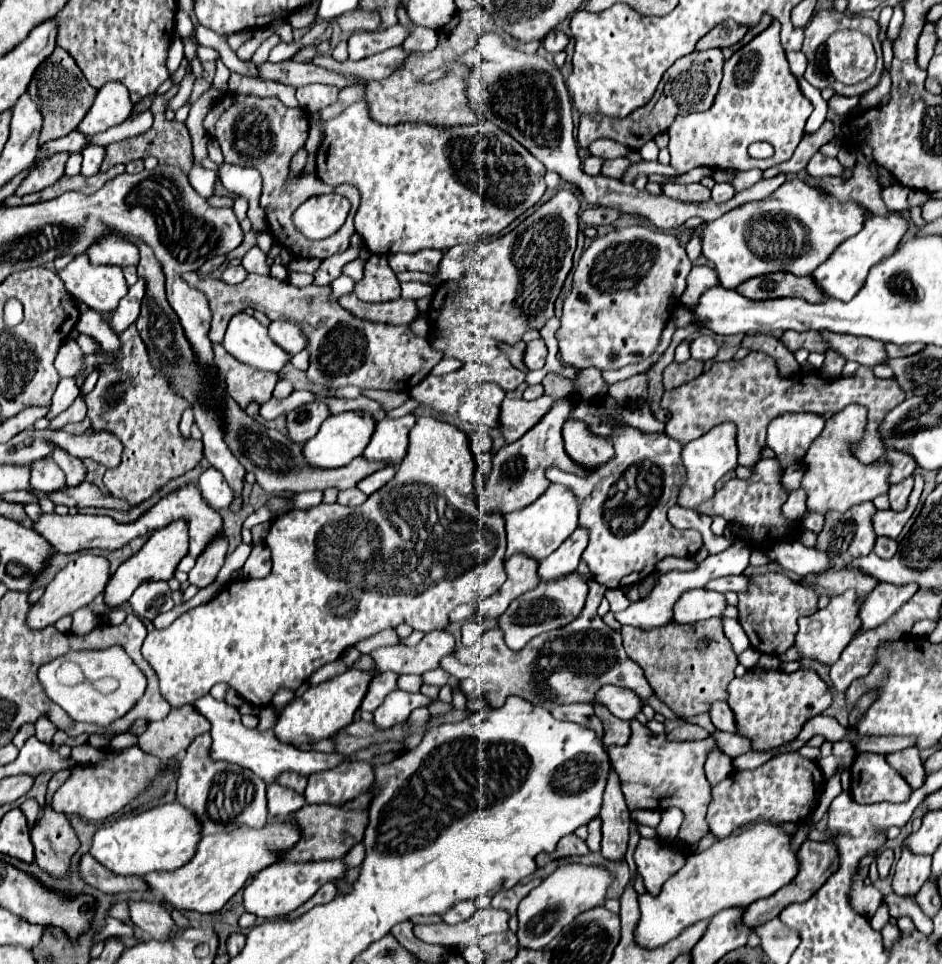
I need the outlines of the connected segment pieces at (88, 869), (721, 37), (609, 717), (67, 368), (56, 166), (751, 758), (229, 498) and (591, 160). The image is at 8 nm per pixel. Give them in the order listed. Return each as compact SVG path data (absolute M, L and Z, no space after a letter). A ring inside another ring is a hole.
M84 855L80 863L80 875L82 879L104 891L104 893L124 893L124 891L148 891L148 885L142 877L118 877L106 871L106 867L98 865L98 861L92 855Z
M724 21L720 25L716 25L714 29L710 29L698 43L696 43L696 49L702 51L702 49L710 49L710 47L718 47L718 49L724 49L724 47L732 47L734 43L738 43L744 35L746 35L748 27L746 25L738 25L736 21Z
M594 705L596 709L596 717L602 721L604 725L604 745L612 747L612 745L628 745L630 741L630 723L616 719L608 709L602 709L602 705Z
M68 339L56 357L56 370L60 378L77 377L86 367L82 359L84 359L84 353L78 347L78 343L74 339Z
M56 153L54 157L50 159L44 159L24 181L22 185L18 187L18 195L28 195L28 193L36 193L36 191L42 191L50 185L54 185L62 175L64 175L64 165L66 165L66 159L70 155L68 153Z
M748 751L744 755L738 755L736 759L732 759L732 767L736 771L742 771L742 769L756 769L760 765L764 765L770 757L772 757L774 751L768 751L768 753L756 753L756 751Z
M214 467L206 469L200 477L198 489L202 493L202 497L214 507L214 509L222 509L222 507L230 507L230 503L234 501L234 491L230 489L230 485L226 483L226 479L222 477L222 473L218 473Z
M590 155L590 157L584 161L584 171L586 171L588 175L598 175L600 169L602 169L602 165L604 165L604 159Z

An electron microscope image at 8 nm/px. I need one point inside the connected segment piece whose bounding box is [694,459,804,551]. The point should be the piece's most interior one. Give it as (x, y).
(755, 504)

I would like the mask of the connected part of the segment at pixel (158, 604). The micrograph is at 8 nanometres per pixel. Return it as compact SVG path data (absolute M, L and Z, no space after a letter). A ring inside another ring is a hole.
M146 581L142 583L134 595L130 597L130 607L132 611L142 619L142 621L154 621L156 615L170 611L174 607L172 601L172 591L166 581Z

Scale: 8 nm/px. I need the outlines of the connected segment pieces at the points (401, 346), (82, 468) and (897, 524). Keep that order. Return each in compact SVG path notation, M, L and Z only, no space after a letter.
M184 273L182 279L210 299L210 307L214 309L212 343L220 343L230 319L246 309L262 311L270 321L288 319L302 327L310 337L310 367L306 375L320 387L356 385L360 389L410 391L442 359L442 353L432 349L424 337L412 333L408 325L372 323L354 317L338 301L330 299L330 287L308 285L298 289L270 275L248 275L238 285L226 285L220 279L202 279L198 273Z
M54 449L52 451L52 459L64 471L66 481L68 481L70 487L76 487L76 485L80 485L84 481L88 471L86 471L86 465L80 459L74 459L68 453L62 453L62 449Z
M919 474L915 475L914 487L904 511L900 512L886 509L886 511L874 513L874 517L872 517L872 527L874 527L876 537L892 537L892 539L896 539L896 537L900 535L900 531L904 529L904 525L908 523L908 519L911 518L916 509L923 487L924 480L922 476Z

